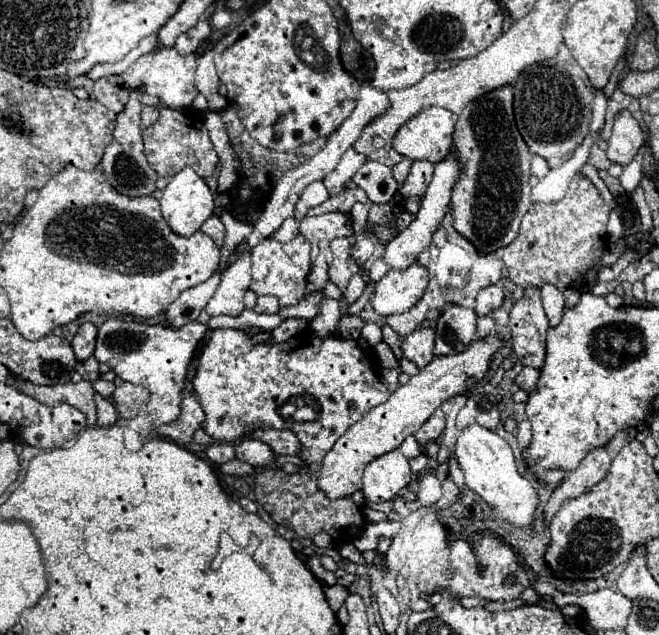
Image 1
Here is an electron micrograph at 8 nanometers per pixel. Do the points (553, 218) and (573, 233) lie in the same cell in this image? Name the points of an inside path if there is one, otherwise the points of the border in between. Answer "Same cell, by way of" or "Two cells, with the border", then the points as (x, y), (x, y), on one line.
Same cell, by way of (564, 225)

